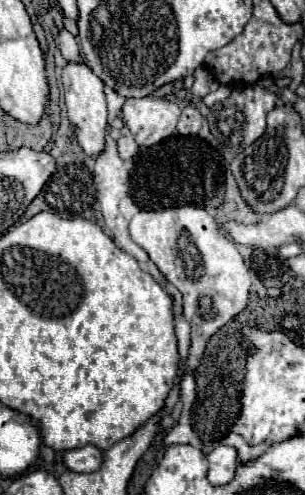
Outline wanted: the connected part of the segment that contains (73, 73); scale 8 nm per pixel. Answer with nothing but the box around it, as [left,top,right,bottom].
[61,63,107,155]

